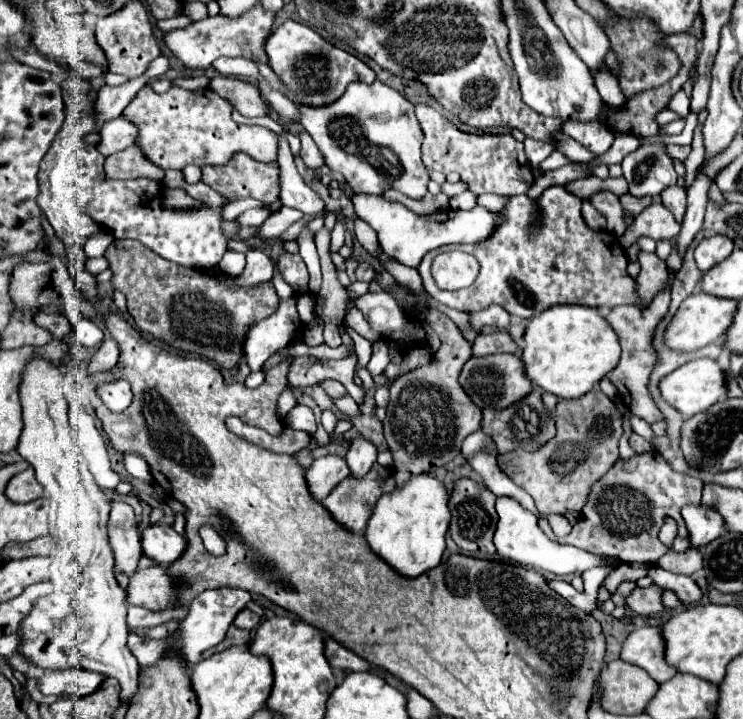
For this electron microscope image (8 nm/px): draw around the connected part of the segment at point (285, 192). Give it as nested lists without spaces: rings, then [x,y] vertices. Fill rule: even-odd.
[[[278,136],[278,140],[280,140],[278,162],[280,162],[280,172],[282,172],[280,174],[280,186],[282,186],[280,188],[280,200],[282,200],[282,204],[296,208],[296,210],[302,210],[308,216],[322,214],[324,212],[322,198],[310,186],[306,186],[306,182],[298,174],[286,138]]]

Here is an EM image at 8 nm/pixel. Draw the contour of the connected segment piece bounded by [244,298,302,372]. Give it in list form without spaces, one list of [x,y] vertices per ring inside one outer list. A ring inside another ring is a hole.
[[[296,298],[280,300],[278,310],[254,324],[248,330],[246,342],[244,342],[244,356],[252,372],[262,370],[262,364],[276,352],[286,348],[294,338],[298,328],[302,326],[298,310],[296,310]]]

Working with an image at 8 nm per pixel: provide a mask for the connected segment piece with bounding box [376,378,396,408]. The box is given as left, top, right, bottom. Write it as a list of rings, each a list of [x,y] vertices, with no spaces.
[[[388,378],[388,382],[386,382],[386,384],[382,384],[382,386],[376,390],[376,404],[378,404],[378,406],[386,408],[386,404],[388,404],[388,398],[390,398],[390,392],[388,392],[388,388],[390,388],[390,384],[392,384],[394,380],[396,380],[396,378]]]

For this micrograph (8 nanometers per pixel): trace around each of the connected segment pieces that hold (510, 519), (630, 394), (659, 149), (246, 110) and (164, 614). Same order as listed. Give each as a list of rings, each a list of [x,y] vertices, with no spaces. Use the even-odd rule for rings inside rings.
[[[498,498],[496,500],[496,512],[498,512],[498,528],[496,528],[496,534],[494,534],[494,544],[496,544],[496,550],[502,558],[508,558],[516,564],[522,564],[522,566],[530,566],[530,568],[536,568],[536,570],[542,570],[542,572],[552,572],[552,574],[582,574],[584,570],[588,568],[594,568],[602,562],[600,556],[594,556],[594,554],[588,554],[584,550],[578,550],[574,546],[566,546],[566,544],[558,544],[558,542],[552,542],[550,538],[544,536],[544,532],[538,528],[536,524],[536,516],[522,508],[514,498]]]
[[[670,286],[664,290],[664,294],[658,294],[654,298],[654,302],[650,304],[650,308],[646,312],[635,312],[634,305],[621,305],[612,308],[610,314],[606,316],[606,320],[610,322],[610,326],[614,328],[614,332],[620,336],[620,344],[622,344],[620,362],[608,374],[608,380],[618,388],[618,394],[624,400],[624,404],[630,408],[630,412],[636,414],[638,418],[646,420],[648,424],[660,422],[664,418],[662,412],[656,408],[650,392],[648,392],[648,380],[650,380],[652,370],[658,364],[658,352],[652,346],[652,338],[654,338],[656,326],[660,324],[660,320],[668,312],[668,306],[670,306]]]
[[[648,144],[648,146],[640,146],[638,150],[630,152],[622,162],[622,172],[628,182],[628,194],[632,196],[646,196],[646,194],[658,196],[664,188],[676,184],[678,180],[674,166],[672,166],[672,158],[664,152],[662,144]]]
[[[216,76],[210,80],[210,88],[216,90],[216,94],[220,94],[224,100],[228,100],[242,116],[254,118],[268,114],[268,106],[262,100],[258,88],[248,82],[228,76]]]
[[[128,606],[126,622],[130,627],[153,627],[163,624],[173,618],[183,620],[189,612],[189,606],[182,608],[168,609],[160,612],[146,610],[138,606]]]

